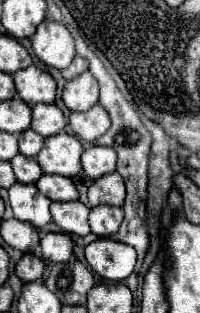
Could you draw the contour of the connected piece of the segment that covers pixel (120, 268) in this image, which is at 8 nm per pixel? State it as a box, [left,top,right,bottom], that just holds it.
[86,239,136,281]

